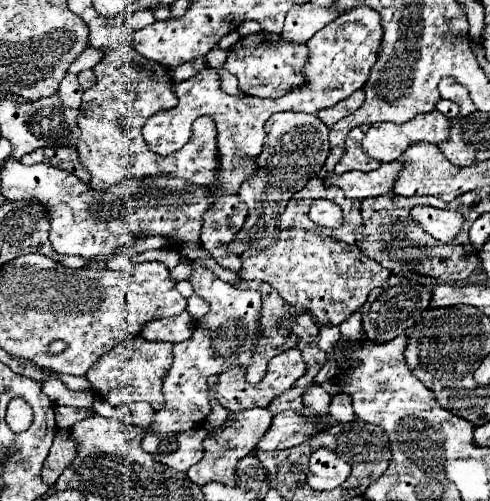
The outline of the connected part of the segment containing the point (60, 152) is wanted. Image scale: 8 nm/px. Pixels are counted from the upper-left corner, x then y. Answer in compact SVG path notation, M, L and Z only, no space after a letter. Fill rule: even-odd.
M42 147L42 149L36 149L36 151L28 153L28 155L24 155L20 161L24 165L48 163L48 165L52 165L56 169L64 169L64 171L76 175L84 183L90 183L90 179L92 179L88 175L86 167L80 163L76 147Z

